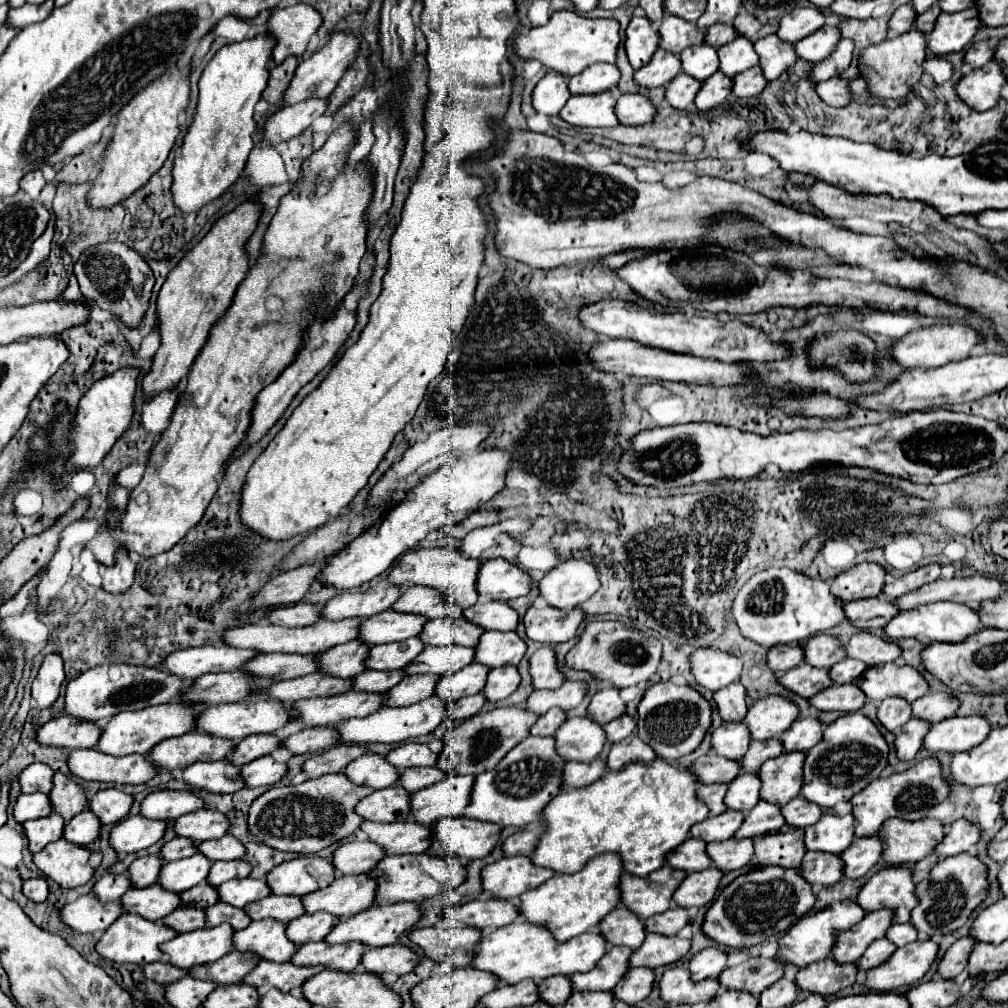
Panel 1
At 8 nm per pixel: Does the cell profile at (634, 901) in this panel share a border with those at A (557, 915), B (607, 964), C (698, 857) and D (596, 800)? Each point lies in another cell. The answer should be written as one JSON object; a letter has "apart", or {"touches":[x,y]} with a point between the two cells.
{"A":{"touches":[617,887]},"B":"apart","C":{"touches":[674,868]},"D":{"touches":[646,874]}}

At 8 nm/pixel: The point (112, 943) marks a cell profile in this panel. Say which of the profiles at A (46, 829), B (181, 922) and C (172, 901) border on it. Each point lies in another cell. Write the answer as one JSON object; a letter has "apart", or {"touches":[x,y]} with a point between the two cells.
{"A":"apart","B":{"touches":[169,927]},"C":{"touches":[142,917]}}

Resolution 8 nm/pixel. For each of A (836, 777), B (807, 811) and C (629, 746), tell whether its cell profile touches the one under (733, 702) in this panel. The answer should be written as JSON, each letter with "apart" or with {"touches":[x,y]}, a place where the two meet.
{"A":"apart","B":"apart","C":"apart"}

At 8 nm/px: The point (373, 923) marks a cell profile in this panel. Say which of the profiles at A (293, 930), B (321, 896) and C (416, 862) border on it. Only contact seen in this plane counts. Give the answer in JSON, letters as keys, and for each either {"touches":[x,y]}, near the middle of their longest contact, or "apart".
{"A":{"touches":[331,929]},"B":{"touches":[355,913]},"C":{"touches":[393,902]}}

